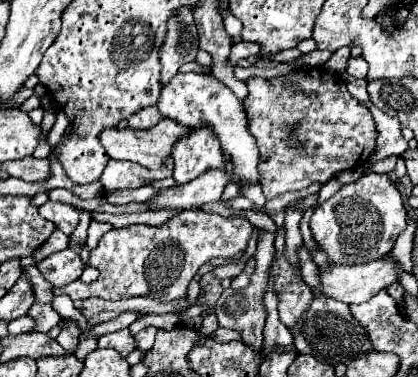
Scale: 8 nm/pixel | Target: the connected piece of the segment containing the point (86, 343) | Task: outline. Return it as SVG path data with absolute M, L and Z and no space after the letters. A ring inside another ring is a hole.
M83 337L83 339L79 341L79 347L77 347L75 355L79 357L79 361L83 361L85 355L91 353L95 347L97 347L97 337Z

